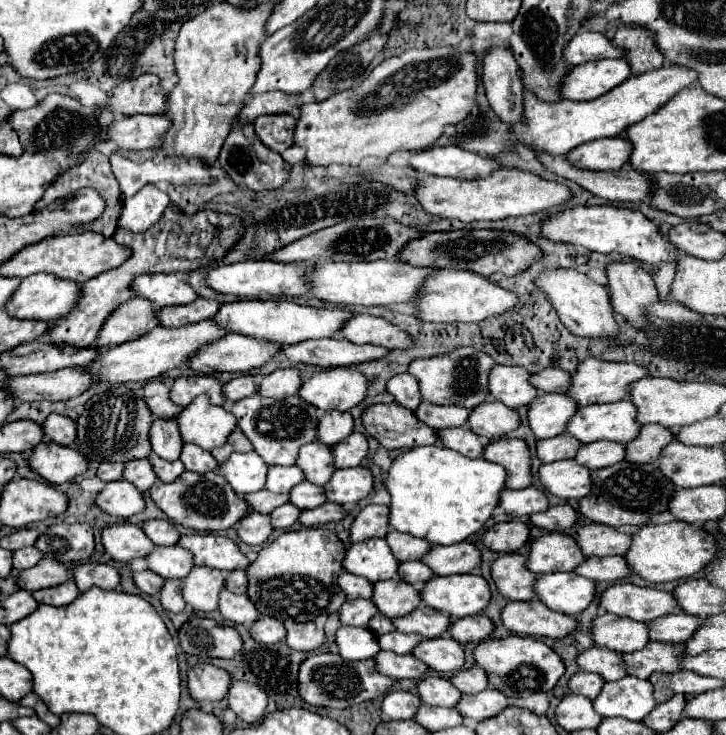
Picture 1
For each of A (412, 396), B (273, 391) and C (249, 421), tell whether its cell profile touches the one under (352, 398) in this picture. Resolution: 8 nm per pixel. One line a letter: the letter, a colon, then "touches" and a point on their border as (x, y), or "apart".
A: apart
B: touches (300, 386)
C: touches (309, 403)

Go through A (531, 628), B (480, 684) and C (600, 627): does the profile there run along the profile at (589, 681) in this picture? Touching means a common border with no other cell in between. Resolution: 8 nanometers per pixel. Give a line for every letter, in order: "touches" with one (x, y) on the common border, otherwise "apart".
A: apart
B: apart
C: apart

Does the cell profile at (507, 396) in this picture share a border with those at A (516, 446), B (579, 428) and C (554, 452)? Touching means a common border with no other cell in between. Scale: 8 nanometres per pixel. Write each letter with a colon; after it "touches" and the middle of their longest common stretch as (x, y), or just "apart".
A: apart
B: apart
C: apart

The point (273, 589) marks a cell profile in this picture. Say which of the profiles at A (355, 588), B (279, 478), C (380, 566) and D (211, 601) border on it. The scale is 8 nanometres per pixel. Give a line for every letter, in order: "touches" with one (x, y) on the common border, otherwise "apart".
A: touches (341, 587)
B: apart
C: touches (343, 559)
D: apart

